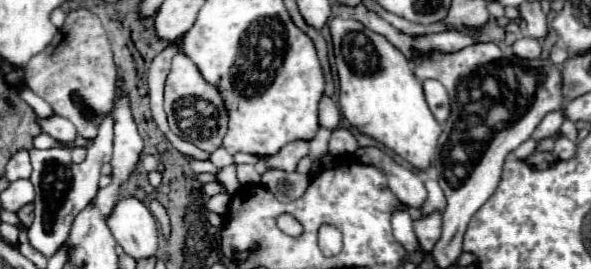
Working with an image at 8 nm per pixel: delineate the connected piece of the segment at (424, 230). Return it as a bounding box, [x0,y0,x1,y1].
[413,212,441,252]

